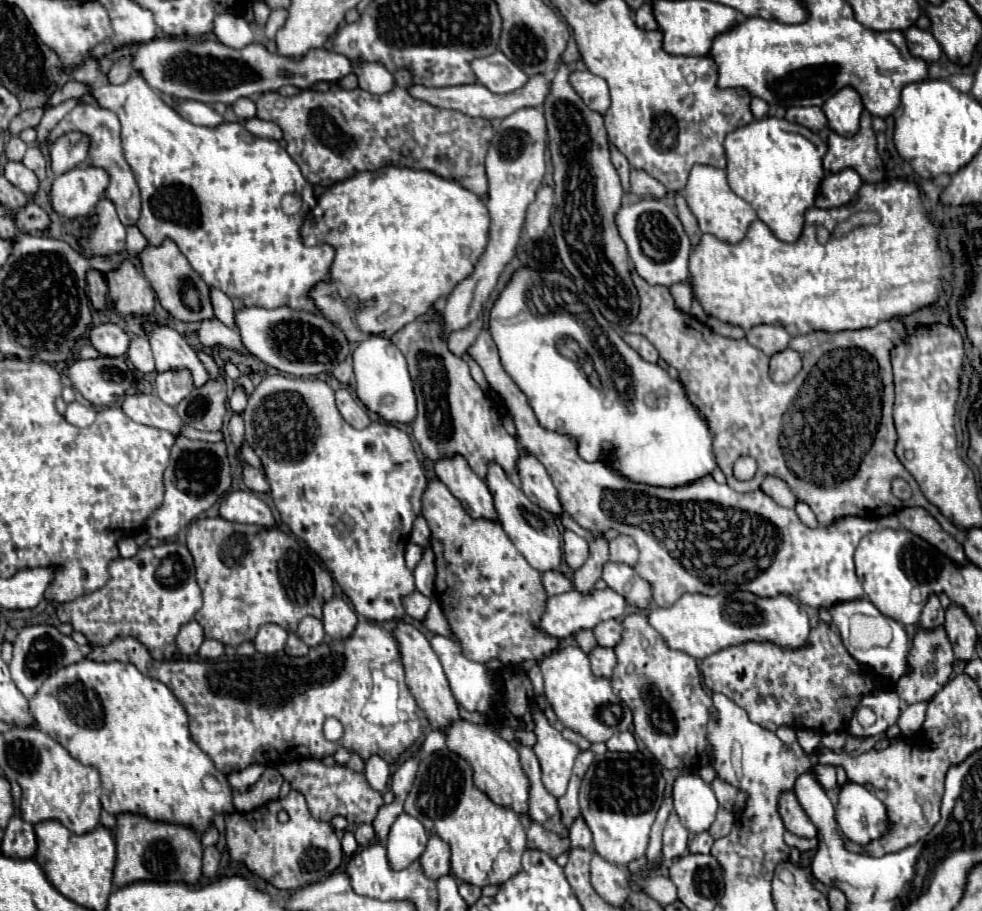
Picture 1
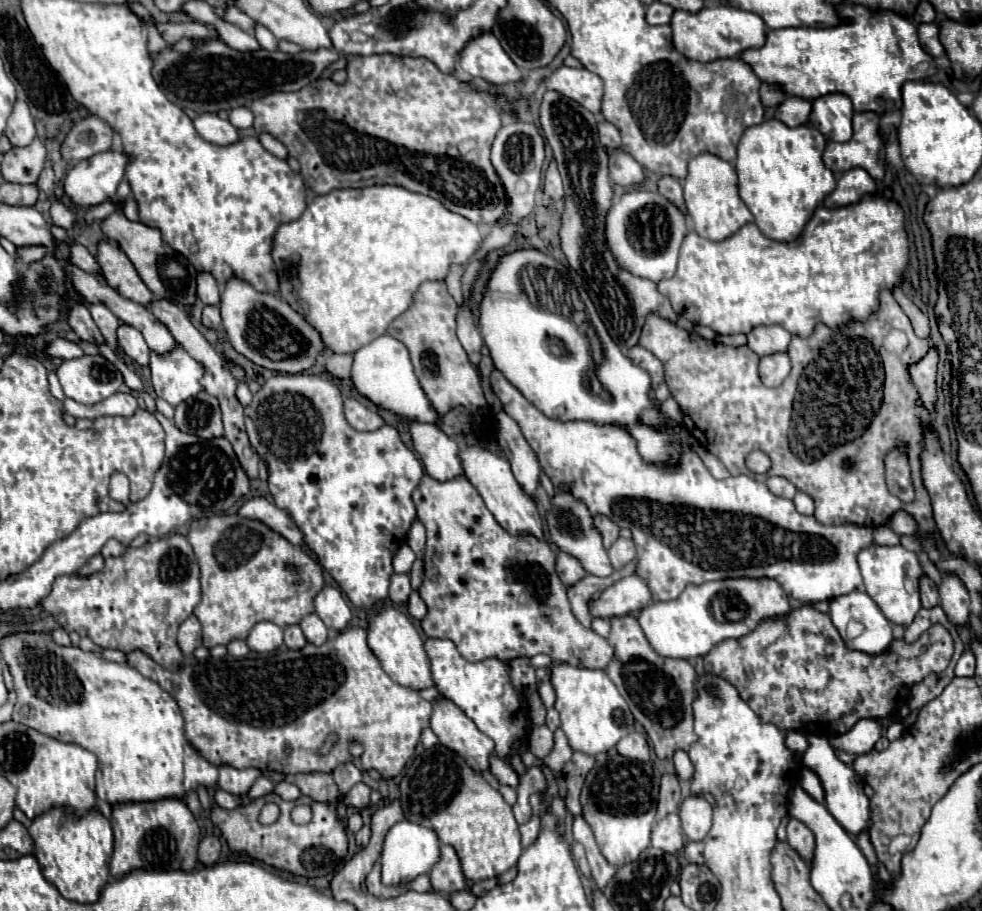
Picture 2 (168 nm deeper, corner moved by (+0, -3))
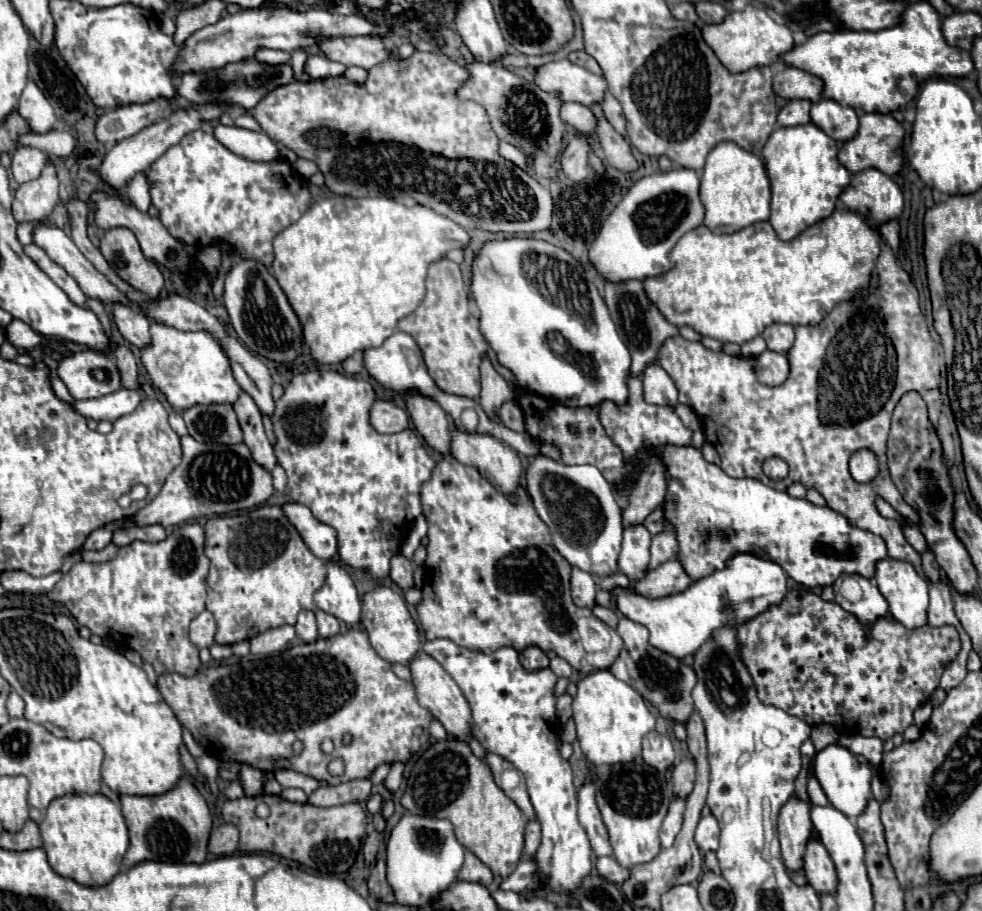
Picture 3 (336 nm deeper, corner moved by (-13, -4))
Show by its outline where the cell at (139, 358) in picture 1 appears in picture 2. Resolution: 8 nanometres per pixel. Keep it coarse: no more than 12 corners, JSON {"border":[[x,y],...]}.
{"border":[[133,326],[117,328],[123,352],[141,366],[149,364],[149,346]]}

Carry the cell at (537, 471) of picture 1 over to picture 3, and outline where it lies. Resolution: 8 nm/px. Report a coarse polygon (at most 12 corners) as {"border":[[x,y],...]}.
{"border":[[518,401],[504,403],[498,417],[508,429],[524,433]]}

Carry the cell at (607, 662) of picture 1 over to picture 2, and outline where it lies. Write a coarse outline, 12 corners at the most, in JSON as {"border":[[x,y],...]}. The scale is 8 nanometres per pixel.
{"border":[[425,474],[429,638],[469,662],[607,668],[545,540]]}

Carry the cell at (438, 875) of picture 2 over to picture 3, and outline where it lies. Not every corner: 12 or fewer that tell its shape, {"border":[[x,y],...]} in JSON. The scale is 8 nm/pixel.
{"border":[[470,851],[458,879],[490,885],[492,871]]}

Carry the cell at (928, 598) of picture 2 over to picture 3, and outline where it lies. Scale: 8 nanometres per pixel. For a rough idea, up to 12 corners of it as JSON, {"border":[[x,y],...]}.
{"border":[[930,549],[922,553],[922,569],[926,577],[940,581],[940,567]]}

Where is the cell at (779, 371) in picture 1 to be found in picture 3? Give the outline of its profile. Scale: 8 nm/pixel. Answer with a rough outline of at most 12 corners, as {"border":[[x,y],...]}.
{"border":[[766,349],[756,357],[756,377],[782,385],[790,365],[784,353]]}

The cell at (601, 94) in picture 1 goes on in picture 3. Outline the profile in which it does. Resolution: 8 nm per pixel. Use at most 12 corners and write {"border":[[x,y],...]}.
{"border":[[568,59],[534,69],[534,83],[564,101],[600,103],[604,77]]}

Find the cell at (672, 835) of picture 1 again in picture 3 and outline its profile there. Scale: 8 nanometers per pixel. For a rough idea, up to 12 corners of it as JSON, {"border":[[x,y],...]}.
{"border":[[672,797],[660,841],[670,847],[682,827],[686,801]]}

